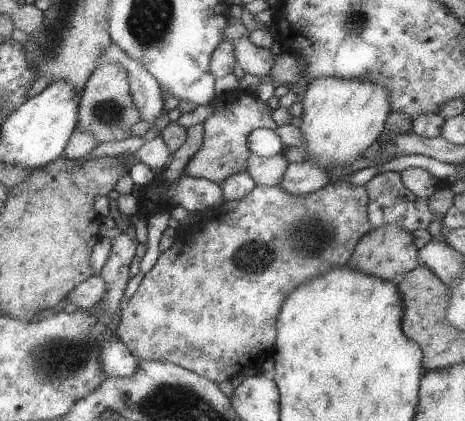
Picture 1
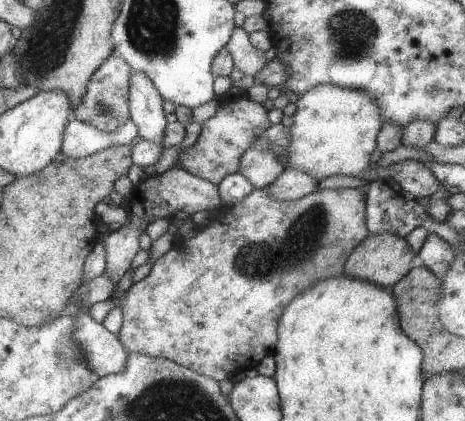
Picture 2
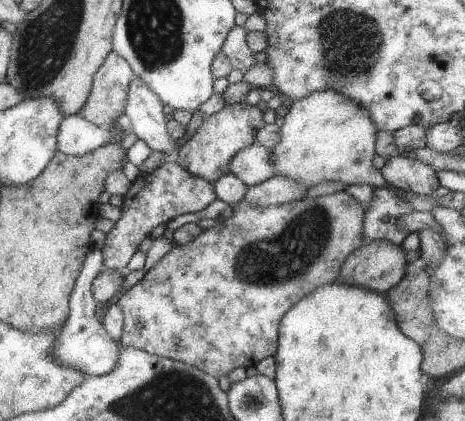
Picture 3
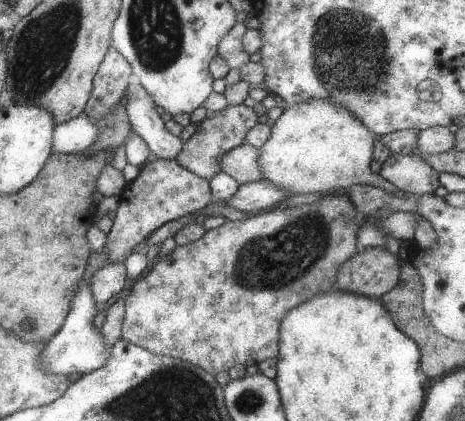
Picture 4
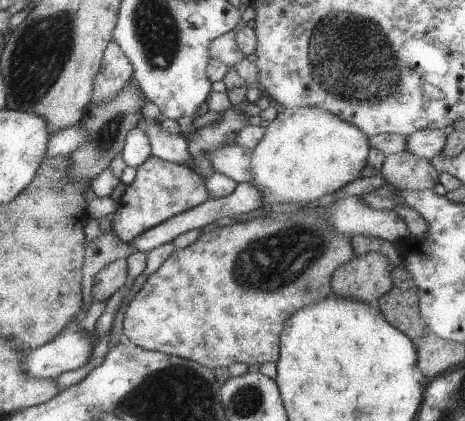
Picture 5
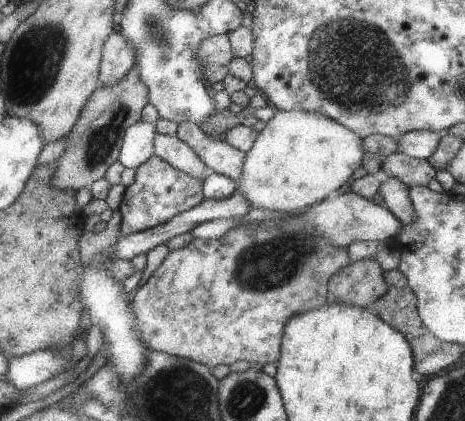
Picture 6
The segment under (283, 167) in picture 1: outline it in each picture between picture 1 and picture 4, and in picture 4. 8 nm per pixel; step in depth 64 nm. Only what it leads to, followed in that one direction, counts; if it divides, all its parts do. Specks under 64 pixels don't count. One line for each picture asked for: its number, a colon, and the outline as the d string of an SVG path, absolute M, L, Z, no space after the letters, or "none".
2: M251 146L243 154L239 166L239 174L243 174L257 190L269 188L269 184L273 184L285 170L287 168L283 158L277 158L273 152L261 150L257 146Z
3: M251 144L239 150L231 160L231 174L235 174L249 188L275 178L275 166L271 164L271 152L265 146Z
4: M255 146L233 148L221 158L223 174L229 174L231 178L235 178L239 186L259 182L263 180L263 168L261 168L259 156L261 156L261 150Z

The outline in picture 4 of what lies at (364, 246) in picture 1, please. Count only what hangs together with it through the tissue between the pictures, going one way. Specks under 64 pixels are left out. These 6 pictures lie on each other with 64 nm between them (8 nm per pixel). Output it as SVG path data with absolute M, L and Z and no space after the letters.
M367 248L339 268L337 290L381 300L399 284L399 260L389 248Z

